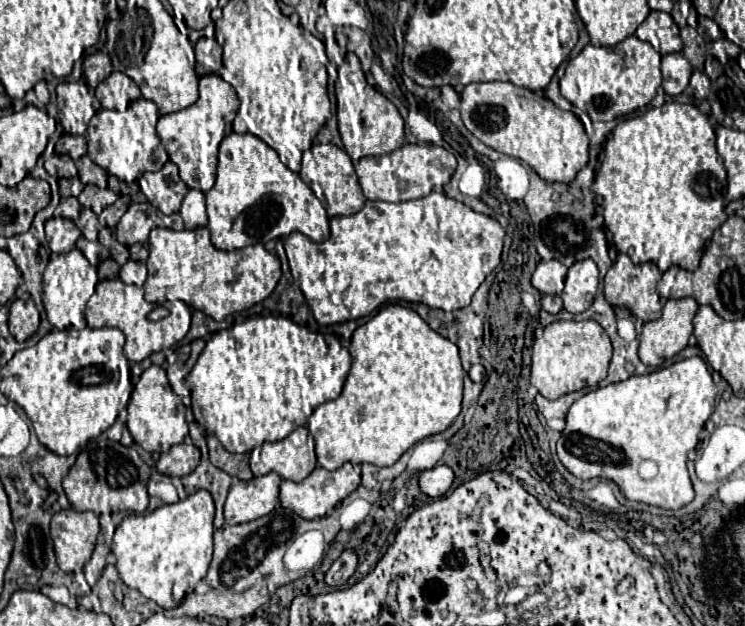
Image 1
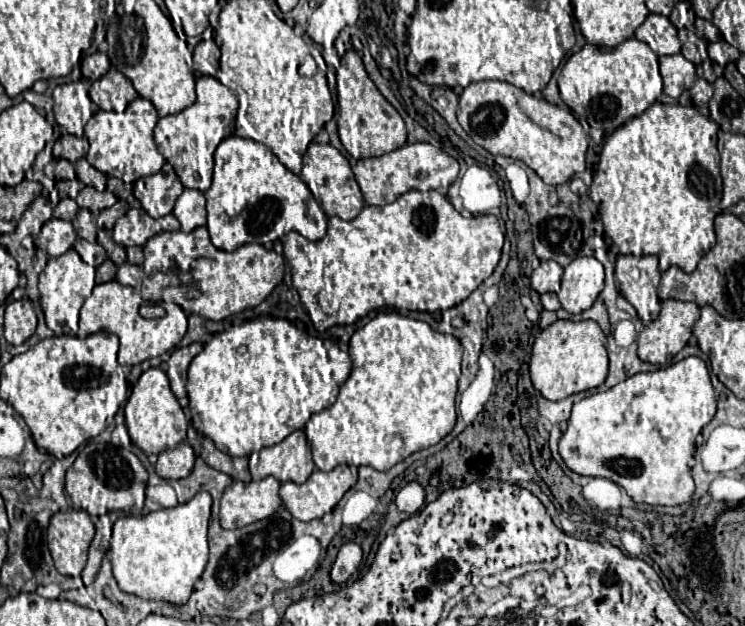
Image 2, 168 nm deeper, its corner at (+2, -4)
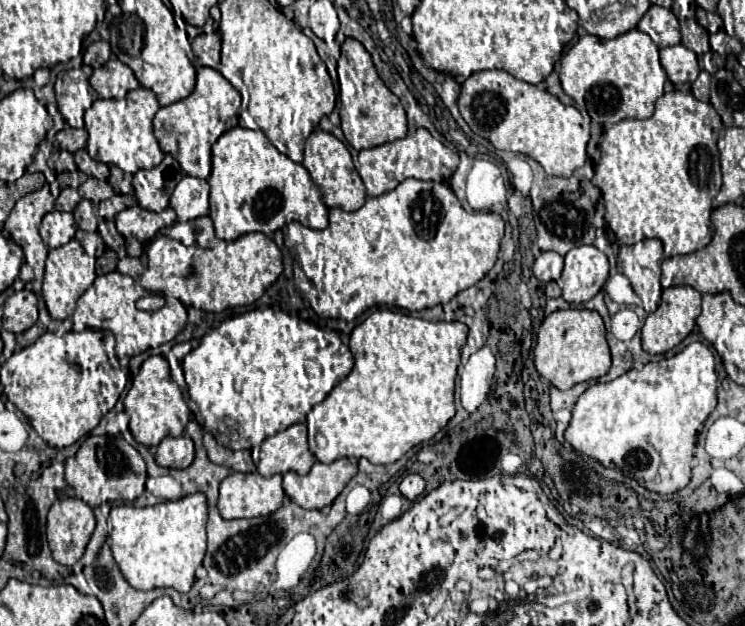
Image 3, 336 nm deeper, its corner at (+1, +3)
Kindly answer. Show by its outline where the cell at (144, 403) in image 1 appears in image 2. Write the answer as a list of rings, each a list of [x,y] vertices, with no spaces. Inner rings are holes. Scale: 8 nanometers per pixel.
[[[150,367],[140,375],[137,383],[132,387],[130,399],[126,403],[126,427],[134,445],[138,445],[146,455],[162,453],[166,449],[174,449],[178,443],[186,439],[188,421],[186,415],[170,391],[168,377],[162,369]]]

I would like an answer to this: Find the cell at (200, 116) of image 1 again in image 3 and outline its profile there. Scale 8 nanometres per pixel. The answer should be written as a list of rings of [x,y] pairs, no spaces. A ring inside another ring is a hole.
[[[213,68],[197,70],[197,84],[191,96],[159,108],[153,118],[155,138],[165,154],[171,154],[185,174],[195,178],[209,178],[211,174],[211,146],[227,132],[227,122],[237,122],[241,94]]]

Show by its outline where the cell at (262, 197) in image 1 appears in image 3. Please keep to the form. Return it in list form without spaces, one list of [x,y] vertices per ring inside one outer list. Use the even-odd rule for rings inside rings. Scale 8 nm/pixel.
[[[231,128],[213,146],[211,168],[211,220],[221,240],[235,240],[249,232],[271,236],[289,222],[301,222],[313,230],[329,226],[327,206],[307,168],[281,154],[261,130]]]

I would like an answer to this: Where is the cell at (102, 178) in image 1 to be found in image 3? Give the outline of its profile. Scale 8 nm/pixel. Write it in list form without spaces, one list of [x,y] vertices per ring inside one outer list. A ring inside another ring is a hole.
[[[77,150],[73,156],[75,156],[75,164],[79,166],[81,172],[85,172],[87,176],[93,176],[93,178],[97,178],[97,180],[107,180],[107,176],[109,176],[107,164],[93,160],[93,158],[87,154],[87,150]]]

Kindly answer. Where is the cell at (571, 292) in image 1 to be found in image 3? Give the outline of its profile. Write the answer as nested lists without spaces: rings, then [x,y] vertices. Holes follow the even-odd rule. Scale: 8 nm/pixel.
[[[579,246],[565,254],[565,268],[557,284],[571,304],[591,300],[609,276],[607,256],[595,246]]]

